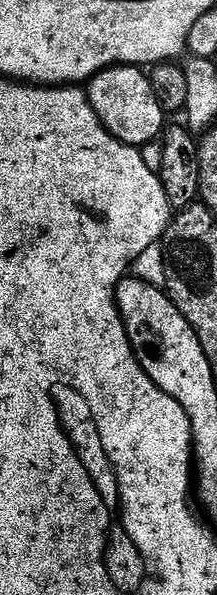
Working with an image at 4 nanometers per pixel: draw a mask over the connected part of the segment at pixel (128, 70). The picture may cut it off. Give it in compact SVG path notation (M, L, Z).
M120 65L118 67L106 67L103 71L99 71L90 79L85 87L87 100L93 105L93 109L97 113L97 117L101 121L101 125L108 131L113 138L121 141L130 147L140 149L146 148L146 143L151 143L160 138L165 130L165 112L161 101L157 101L157 93L153 93L153 85L151 84L151 76L146 70L140 69L135 65Z

